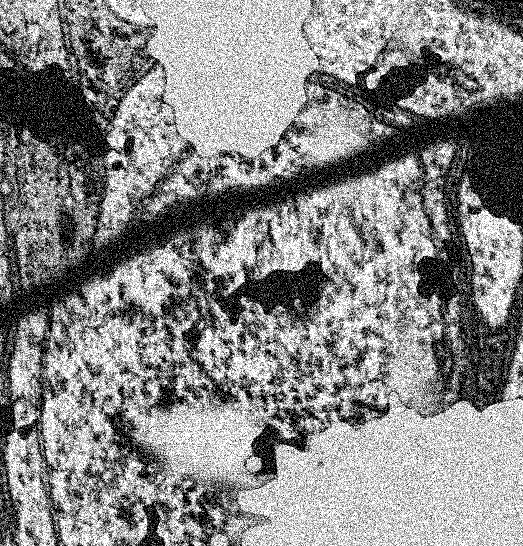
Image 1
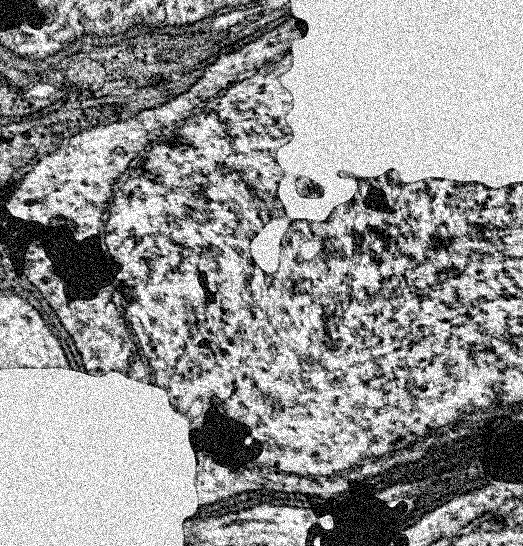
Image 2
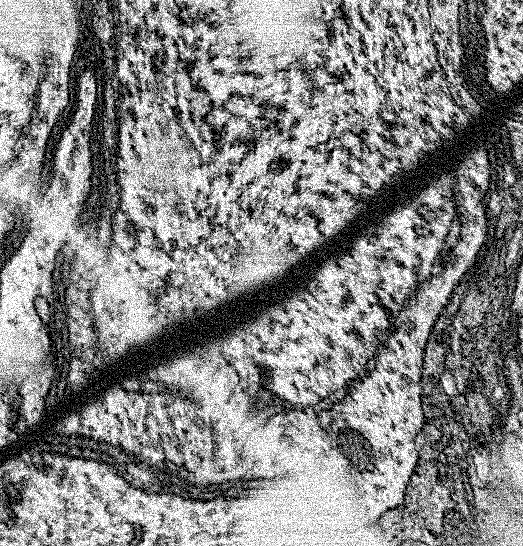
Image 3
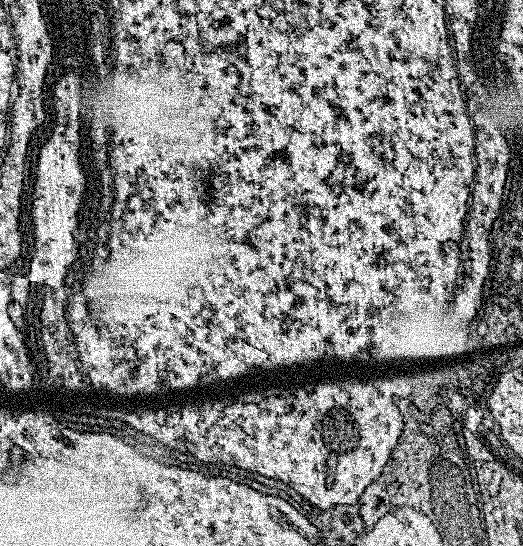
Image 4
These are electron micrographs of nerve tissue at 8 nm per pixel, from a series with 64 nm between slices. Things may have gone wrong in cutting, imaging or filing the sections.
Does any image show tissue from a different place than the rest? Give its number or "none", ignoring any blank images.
none

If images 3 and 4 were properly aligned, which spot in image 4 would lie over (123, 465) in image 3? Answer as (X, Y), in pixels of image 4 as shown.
(133, 435)

